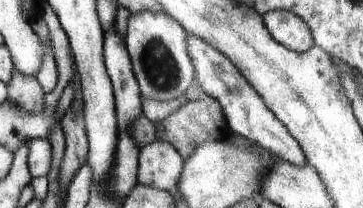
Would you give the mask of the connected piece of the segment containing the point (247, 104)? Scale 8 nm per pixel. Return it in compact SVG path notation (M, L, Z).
M186 31L185 34L187 52L194 66L195 84L203 93L216 98L217 102L224 107L224 114L232 134L247 137L253 143L271 152L275 160L287 161L298 167L307 164L307 156L300 143L296 141L288 127L276 117L276 114L273 114L272 109L261 98L252 83L241 74L232 59L199 35Z

